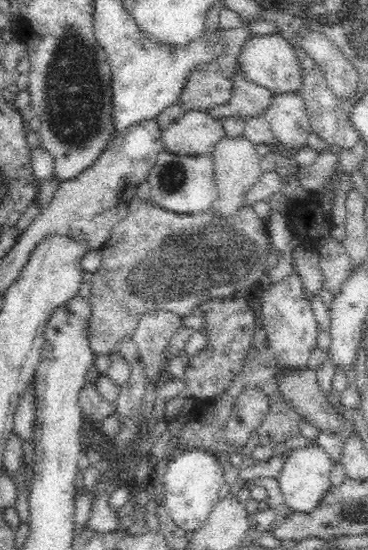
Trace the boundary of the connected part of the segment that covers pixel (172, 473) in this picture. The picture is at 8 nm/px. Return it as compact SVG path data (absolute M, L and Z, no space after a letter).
M204 450L185 451L177 455L169 462L164 475L164 505L169 511L169 518L179 530L186 530L187 533L201 530L220 500L219 492L223 484L223 465L217 456Z

